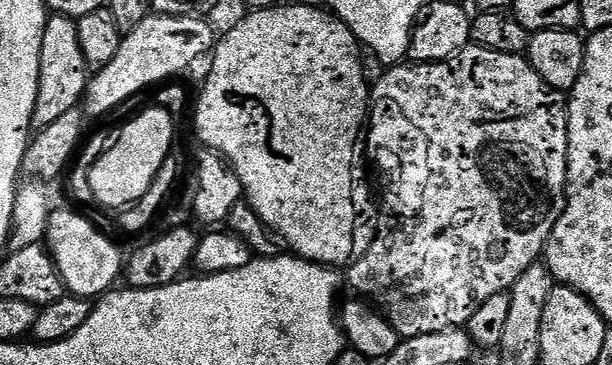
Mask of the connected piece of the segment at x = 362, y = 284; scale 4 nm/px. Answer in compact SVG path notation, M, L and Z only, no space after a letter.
M474 43L447 61L400 63L390 66L384 73L387 74L376 85L374 82L369 93L365 145L367 141L367 149L383 176L383 209L387 214L383 217L379 238L368 247L363 258L360 256L346 270L345 281L360 293L356 293L360 298L373 302L374 308L386 317L400 338L433 335L437 331L466 326L481 303L493 299L493 295L508 292L513 283L521 279L521 274L544 256L549 235L567 204L567 101L560 90L549 87L545 79L533 71L526 56L505 55Z

